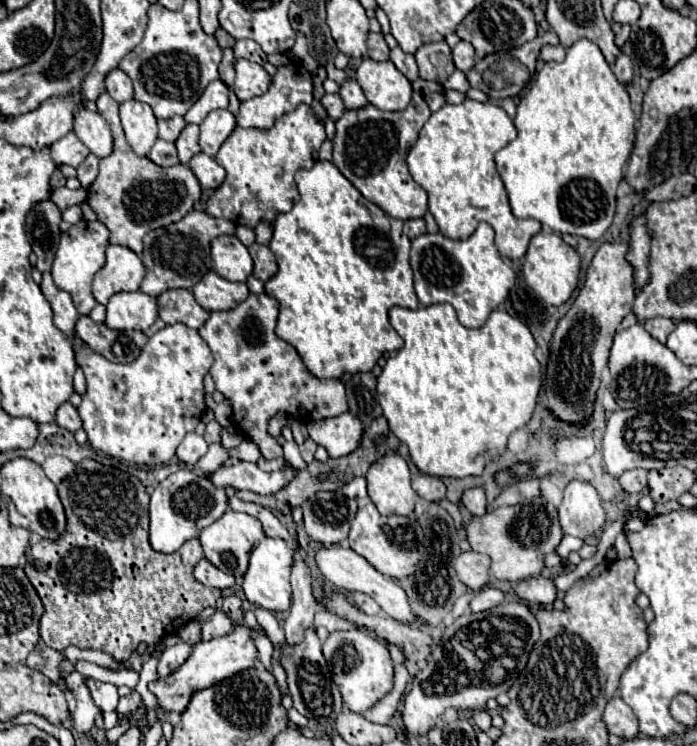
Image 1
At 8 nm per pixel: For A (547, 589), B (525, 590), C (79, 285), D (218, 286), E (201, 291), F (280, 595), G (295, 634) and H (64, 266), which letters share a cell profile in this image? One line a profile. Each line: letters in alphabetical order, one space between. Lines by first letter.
A B
C H
D E
F
G

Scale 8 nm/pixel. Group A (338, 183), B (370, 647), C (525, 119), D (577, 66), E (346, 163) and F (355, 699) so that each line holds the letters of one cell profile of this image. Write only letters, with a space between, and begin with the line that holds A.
A
B F
C D
E

